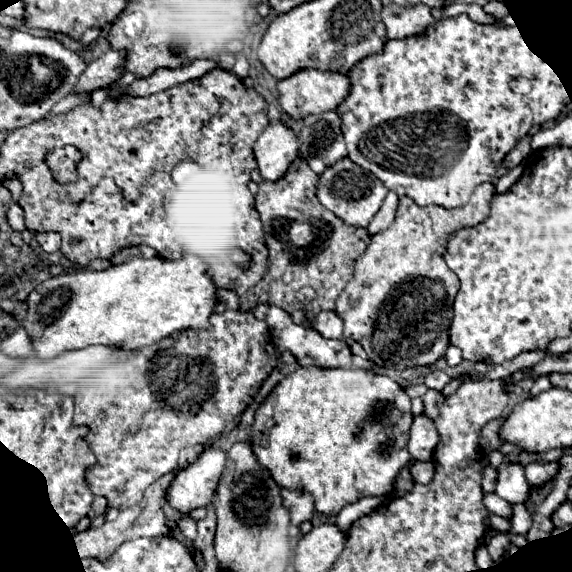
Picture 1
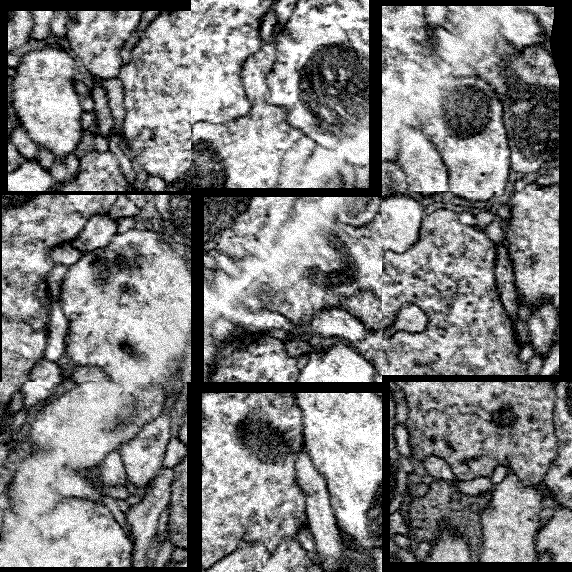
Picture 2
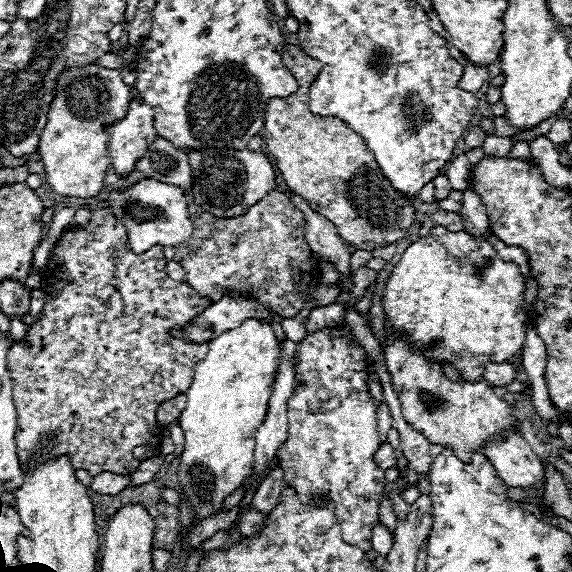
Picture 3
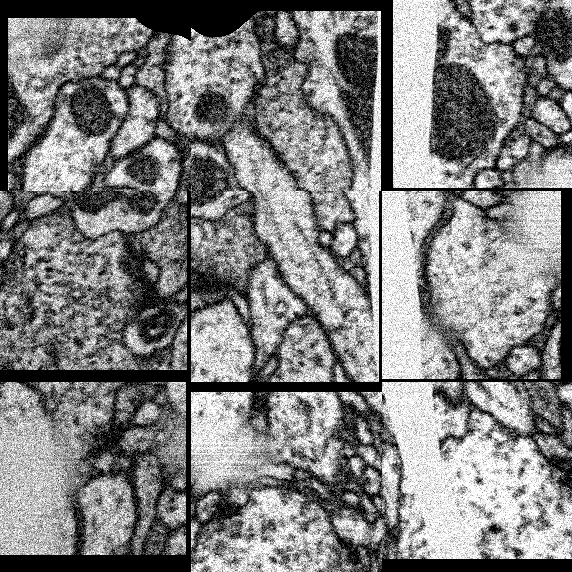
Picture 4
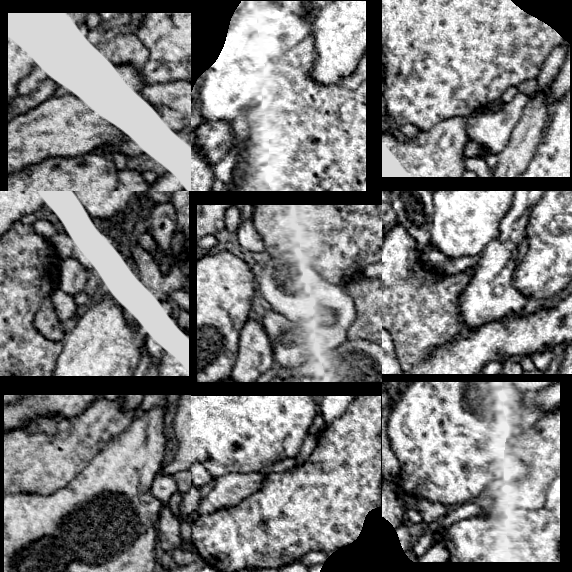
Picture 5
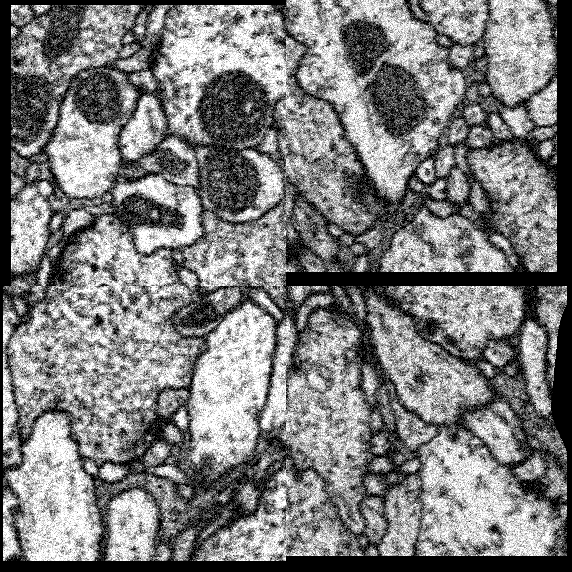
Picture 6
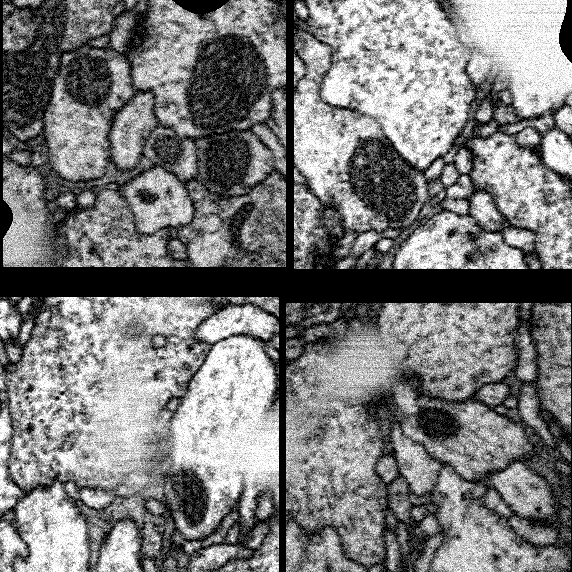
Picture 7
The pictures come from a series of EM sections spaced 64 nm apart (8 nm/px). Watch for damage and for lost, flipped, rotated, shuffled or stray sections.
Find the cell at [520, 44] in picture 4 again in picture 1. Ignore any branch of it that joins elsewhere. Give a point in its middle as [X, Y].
[499, 372]

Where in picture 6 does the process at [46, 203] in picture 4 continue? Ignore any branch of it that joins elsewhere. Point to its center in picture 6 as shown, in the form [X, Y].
[77, 220]

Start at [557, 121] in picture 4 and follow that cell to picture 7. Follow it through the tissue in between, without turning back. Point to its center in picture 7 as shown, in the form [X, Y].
[530, 138]

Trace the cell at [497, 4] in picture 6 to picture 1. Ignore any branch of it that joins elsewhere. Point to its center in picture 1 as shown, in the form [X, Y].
[555, 419]

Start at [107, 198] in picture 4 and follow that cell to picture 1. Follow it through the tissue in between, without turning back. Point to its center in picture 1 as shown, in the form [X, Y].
[278, 147]

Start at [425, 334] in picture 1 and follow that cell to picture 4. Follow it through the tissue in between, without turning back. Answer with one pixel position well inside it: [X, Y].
[312, 146]

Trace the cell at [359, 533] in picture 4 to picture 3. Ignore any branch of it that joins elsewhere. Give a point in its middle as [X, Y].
[382, 541]

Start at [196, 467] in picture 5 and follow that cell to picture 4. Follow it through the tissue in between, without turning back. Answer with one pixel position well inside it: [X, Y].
[505, 212]

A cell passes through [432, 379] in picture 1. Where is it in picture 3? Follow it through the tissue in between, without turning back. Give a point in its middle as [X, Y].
[442, 189]

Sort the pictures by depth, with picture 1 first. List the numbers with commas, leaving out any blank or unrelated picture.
1, 2, 7, 3, 6, 5, 4

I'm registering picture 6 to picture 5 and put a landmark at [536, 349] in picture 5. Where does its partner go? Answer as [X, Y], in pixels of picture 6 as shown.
[357, 265]

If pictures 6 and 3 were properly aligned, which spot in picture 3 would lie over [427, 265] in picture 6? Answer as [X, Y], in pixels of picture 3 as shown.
[442, 279]

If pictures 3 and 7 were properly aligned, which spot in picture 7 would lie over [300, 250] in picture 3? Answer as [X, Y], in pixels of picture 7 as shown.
[308, 233]

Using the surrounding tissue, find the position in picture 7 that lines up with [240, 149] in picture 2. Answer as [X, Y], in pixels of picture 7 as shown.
[331, 140]

